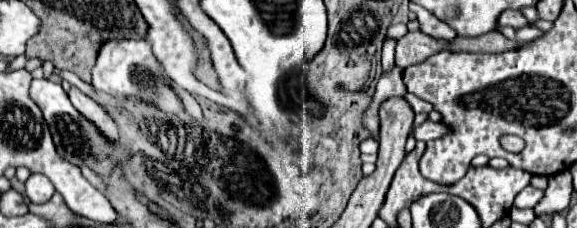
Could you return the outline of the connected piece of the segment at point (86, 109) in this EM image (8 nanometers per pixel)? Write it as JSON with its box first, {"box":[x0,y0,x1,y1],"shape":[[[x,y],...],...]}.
{"box":[69,86,119,140],"shape":[[[77,86],[69,88],[69,100],[71,104],[85,116],[89,118],[103,134],[107,134],[111,140],[115,140],[119,136],[119,128],[117,122],[111,118],[111,114],[107,114],[107,110],[97,104],[93,98],[89,98],[87,94],[83,94]]]}

